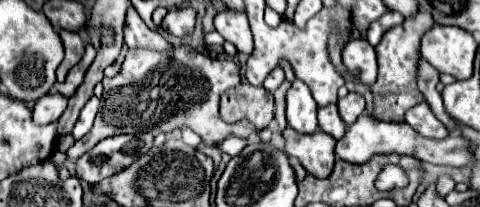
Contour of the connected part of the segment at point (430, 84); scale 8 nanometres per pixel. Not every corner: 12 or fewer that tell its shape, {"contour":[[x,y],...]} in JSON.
{"contour":[[420,58],[418,88],[450,132],[460,126],[446,114],[436,90],[438,70]]}

